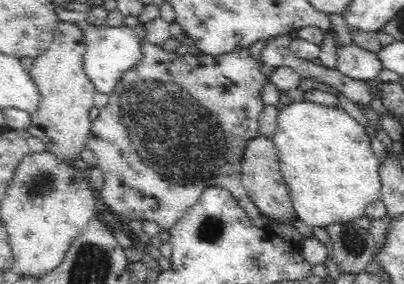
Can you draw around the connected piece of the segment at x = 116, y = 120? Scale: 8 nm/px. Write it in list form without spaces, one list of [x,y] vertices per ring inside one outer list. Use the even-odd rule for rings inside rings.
[[[143,42],[142,51],[142,59],[122,76],[122,79],[116,84],[114,91],[109,95],[108,105],[100,109],[98,118],[91,121],[90,135],[88,135],[86,143],[82,145],[82,149],[90,149],[96,155],[97,165],[102,170],[102,173],[104,173],[105,182],[99,192],[97,192],[99,201],[103,201],[105,206],[118,216],[126,217],[126,222],[130,218],[154,221],[160,229],[167,231],[198,201],[198,198],[207,187],[218,186],[230,191],[258,227],[267,226],[270,221],[269,217],[256,207],[256,204],[250,199],[246,188],[243,187],[241,182],[241,161],[246,141],[252,139],[254,135],[261,131],[258,118],[260,113],[262,113],[264,105],[260,99],[260,93],[262,88],[266,87],[266,84],[269,82],[266,75],[260,71],[261,62],[252,57],[248,48],[240,46],[234,47],[232,51],[214,56],[202,53],[197,56],[189,53],[186,53],[184,56],[178,56],[173,52],[163,50],[161,46],[154,46]]]

